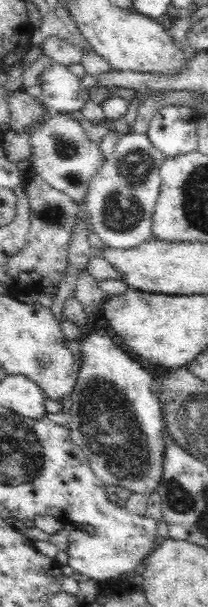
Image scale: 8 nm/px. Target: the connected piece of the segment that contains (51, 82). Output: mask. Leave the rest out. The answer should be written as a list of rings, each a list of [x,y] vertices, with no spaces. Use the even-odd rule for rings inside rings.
[[[51,63],[39,75],[41,103],[53,112],[80,110],[87,102],[88,82],[81,85],[82,78],[74,76],[66,66]]]

